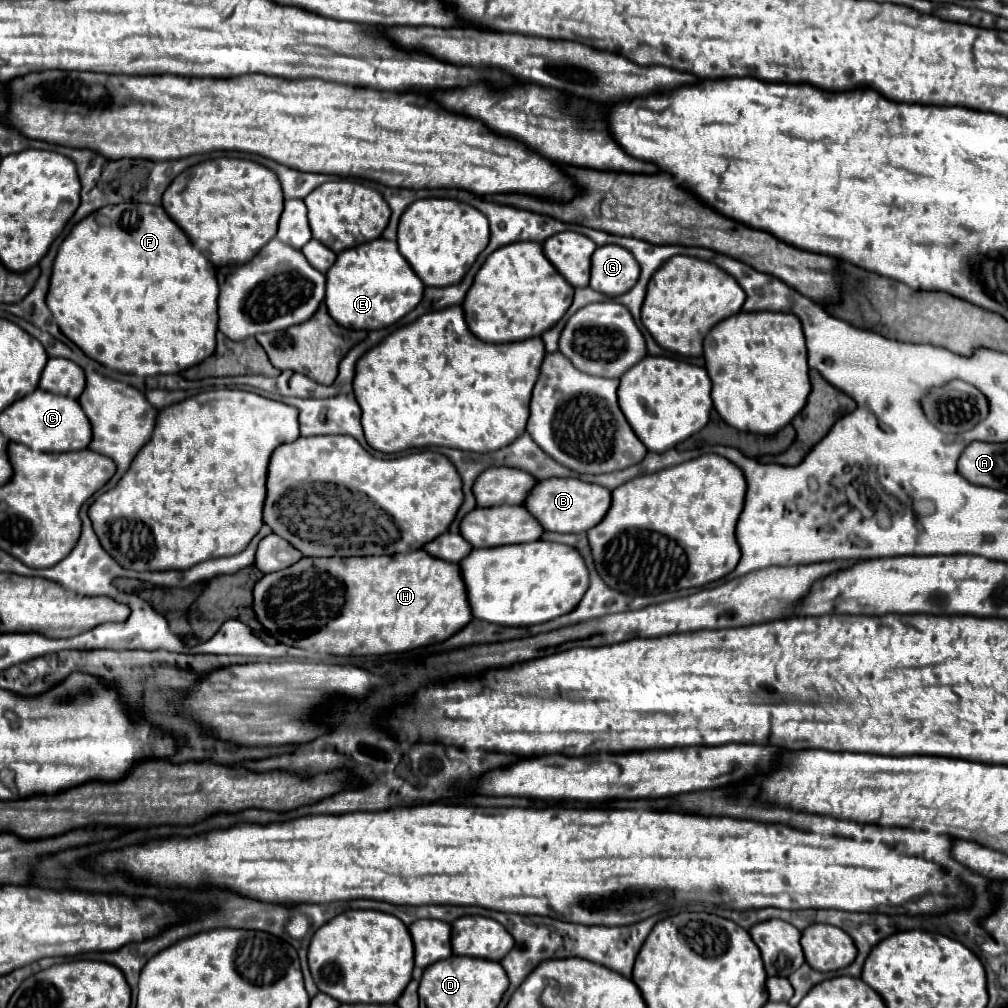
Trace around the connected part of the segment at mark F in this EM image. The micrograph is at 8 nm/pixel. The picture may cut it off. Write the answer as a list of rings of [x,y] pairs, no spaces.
[[[124,203],[124,205],[108,205],[104,209],[98,209],[96,213],[82,219],[70,235],[64,239],[64,243],[58,249],[54,271],[50,279],[50,291],[46,297],[46,303],[60,327],[60,331],[74,341],[90,359],[122,371],[122,373],[134,373],[134,375],[160,375],[160,373],[180,373],[188,367],[194,367],[202,363],[206,357],[210,357],[216,349],[216,331],[218,331],[218,281],[216,281],[216,269],[214,265],[188,241],[186,233],[164,213],[160,205],[136,205],[136,203]]]

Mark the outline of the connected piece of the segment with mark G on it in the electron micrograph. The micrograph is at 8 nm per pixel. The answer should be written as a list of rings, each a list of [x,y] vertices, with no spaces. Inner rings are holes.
[[[602,245],[592,255],[590,287],[610,297],[622,295],[638,281],[638,265],[620,245]]]

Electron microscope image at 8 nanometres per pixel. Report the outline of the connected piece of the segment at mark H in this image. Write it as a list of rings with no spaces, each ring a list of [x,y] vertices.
[[[424,549],[408,555],[318,559],[302,557],[296,565],[264,575],[254,587],[254,611],[274,637],[288,637],[288,645],[326,655],[388,655],[442,643],[474,617],[468,609],[460,565],[436,559]]]

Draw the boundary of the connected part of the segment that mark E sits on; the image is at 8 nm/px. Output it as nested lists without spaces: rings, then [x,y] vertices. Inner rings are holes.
[[[382,237],[340,253],[326,277],[328,311],[332,319],[346,329],[384,329],[410,313],[424,293],[424,283],[398,253],[396,241]]]

